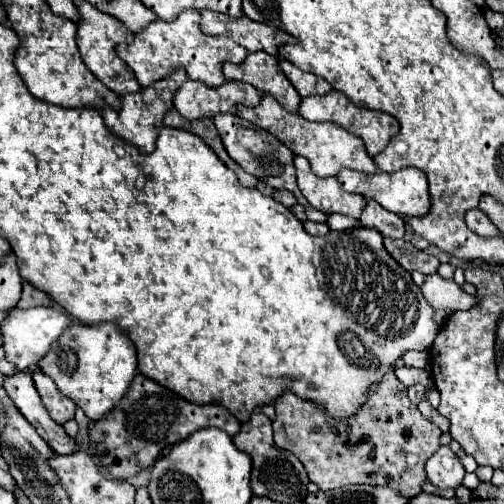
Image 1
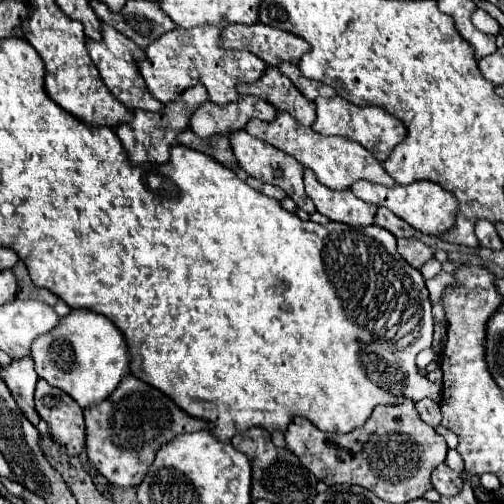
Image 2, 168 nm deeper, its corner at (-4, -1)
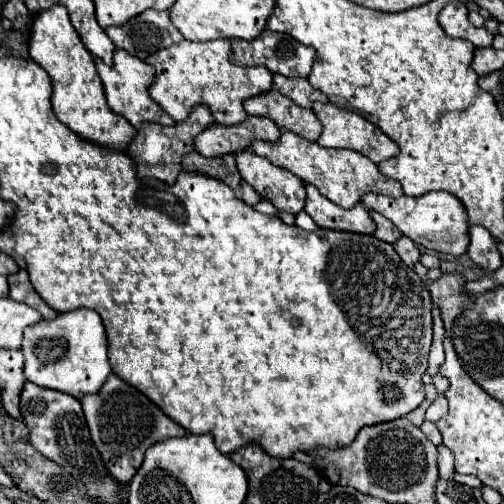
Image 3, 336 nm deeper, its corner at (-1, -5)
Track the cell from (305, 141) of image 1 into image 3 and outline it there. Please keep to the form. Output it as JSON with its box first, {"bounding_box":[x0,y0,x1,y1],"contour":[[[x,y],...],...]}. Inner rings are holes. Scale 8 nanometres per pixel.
{"bounding_box":[252,131,404,209],"contour":[[[282,131],[282,137],[276,143],[254,141],[252,151],[256,155],[268,159],[274,165],[288,169],[304,183],[314,185],[326,199],[330,199],[332,203],[336,203],[344,209],[356,207],[364,193],[380,193],[380,195],[388,195],[388,197],[404,195],[400,183],[384,177],[378,171],[376,163],[372,163],[366,155],[360,155],[352,149],[324,149],[318,143],[306,141],[300,135],[290,133],[290,131]]]}

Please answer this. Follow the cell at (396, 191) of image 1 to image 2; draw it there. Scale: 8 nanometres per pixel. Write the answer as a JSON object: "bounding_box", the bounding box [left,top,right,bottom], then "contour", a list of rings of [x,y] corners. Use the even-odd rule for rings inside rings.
{"bounding_box":[351,181,457,235],"contour":[[[355,181],[351,187],[355,197],[387,207],[395,215],[399,215],[403,221],[407,221],[411,227],[427,233],[427,235],[439,235],[441,231],[447,231],[455,223],[455,213],[457,213],[457,203],[451,193],[447,193],[443,187],[431,181],[415,181],[409,185],[395,185],[395,187],[383,187],[371,181]]]}

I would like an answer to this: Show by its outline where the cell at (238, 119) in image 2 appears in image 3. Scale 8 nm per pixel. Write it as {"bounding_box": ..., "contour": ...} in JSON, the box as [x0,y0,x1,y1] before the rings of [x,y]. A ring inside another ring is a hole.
{"bounding_box":[196,117,280,157],"contour":[[[248,117],[244,123],[234,127],[222,127],[218,123],[210,125],[196,137],[196,151],[204,157],[216,155],[236,155],[246,151],[252,141],[262,139],[274,143],[280,137],[280,129],[268,117]]]}

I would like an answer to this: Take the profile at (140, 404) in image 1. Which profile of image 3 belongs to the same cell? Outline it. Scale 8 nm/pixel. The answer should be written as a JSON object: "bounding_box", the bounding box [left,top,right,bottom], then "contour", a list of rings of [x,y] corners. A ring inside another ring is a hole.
{"bounding_box":[80,375,186,483],"contour":[[[110,375],[104,383],[104,387],[96,395],[84,395],[80,399],[92,439],[96,449],[100,451],[110,475],[118,479],[120,483],[130,483],[130,479],[136,475],[144,461],[144,453],[154,443],[168,439],[168,437],[180,437],[186,431],[174,423],[170,417],[162,413],[160,407],[156,407],[146,395],[142,395],[138,389],[122,381],[118,375]]]}

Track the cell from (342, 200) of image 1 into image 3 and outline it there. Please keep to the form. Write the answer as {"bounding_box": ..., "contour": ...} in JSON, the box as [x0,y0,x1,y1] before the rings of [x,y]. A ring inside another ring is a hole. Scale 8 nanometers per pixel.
{"bounding_box":[304,185,376,235],"contour":[[[306,185],[306,207],[304,211],[314,219],[314,223],[322,229],[338,229],[338,231],[350,231],[350,233],[364,233],[372,235],[376,229],[376,223],[370,219],[368,211],[362,205],[356,205],[352,209],[342,209],[322,197],[314,185]]]}

